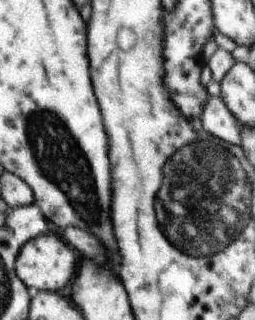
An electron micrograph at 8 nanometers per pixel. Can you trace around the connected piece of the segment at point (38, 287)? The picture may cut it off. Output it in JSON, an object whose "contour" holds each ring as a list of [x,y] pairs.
{"contour":[[[50,233],[33,238],[23,246],[22,252],[19,254],[16,270],[19,277],[33,291],[60,292],[68,284],[72,284],[79,264],[80,259],[76,258],[76,252],[66,242],[62,242],[56,234]]]}

